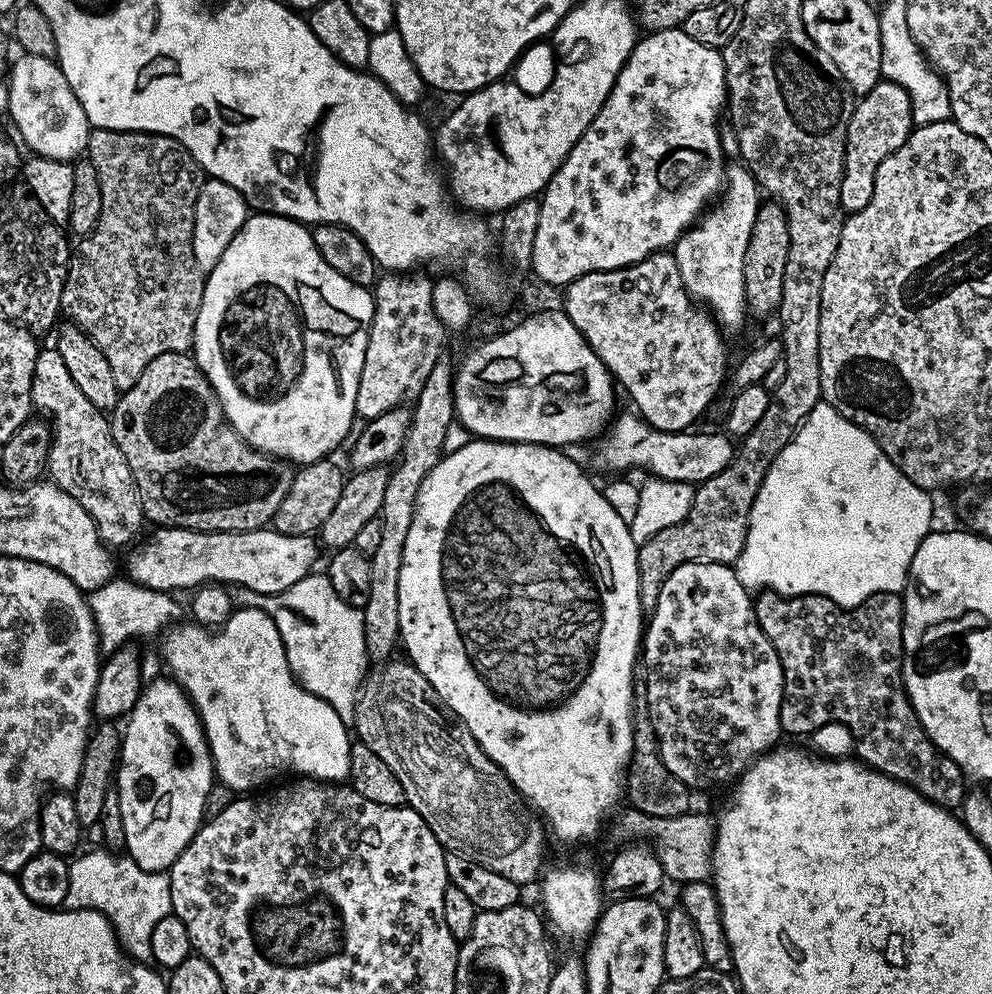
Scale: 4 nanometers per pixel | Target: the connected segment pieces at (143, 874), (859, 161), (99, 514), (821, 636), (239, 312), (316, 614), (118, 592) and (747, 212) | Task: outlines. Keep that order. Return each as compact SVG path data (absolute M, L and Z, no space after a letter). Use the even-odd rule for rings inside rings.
M88 850L86 852L88 853L85 856L77 855L68 865L69 886L63 907L69 912L94 910L98 914L102 914L116 932L116 938L119 940L121 948L133 960L137 962L151 961L150 938L154 934L154 926L158 926L158 922L162 922L162 918L173 915L168 873L142 870L142 866L135 864L127 854L117 854L112 850Z
M881 79L874 90L855 101L846 130L844 169L840 179L840 206L845 213L863 210L870 198L874 198L874 178L878 174L878 166L882 166L890 154L906 143L913 127L910 94L906 94L906 90L893 80Z
M44 347L37 353L32 386L32 406L50 421L52 445L48 451L46 472L51 483L57 484L70 498L74 498L94 518L94 526L109 549L117 550L128 544L146 524L144 507L134 482L134 474L118 450L112 437L109 417L78 390L66 362L55 347Z
M764 590L755 597L754 607L758 626L780 655L780 665L784 667L781 733L807 737L815 728L831 723L844 724L852 735L855 755L869 768L909 784L939 808L956 810L961 807L966 793L964 772L948 755L937 750L934 741L924 733L924 727L920 725L920 719L904 692L900 661L904 655L904 602L901 593L879 592L866 598L866 602L857 608L845 610L820 598L789 598Z
M252 214L234 234L233 241L226 247L226 252L222 254L218 264L207 273L202 306L198 310L196 329L192 335L191 351L202 374L210 382L214 394L218 394L218 402L222 406L224 416L236 433L250 447L260 452L267 452L269 456L287 460L296 466L303 466L315 460L331 457L332 451L344 440L344 408L351 409L356 398L356 378L362 370L368 331L375 309L373 293L367 287L348 281L334 270L333 266L328 265L316 249L311 231L300 221L275 214Z
M309 574L289 589L271 596L237 587L234 600L246 608L260 608L278 626L282 646L296 681L310 694L322 698L346 722L356 715L356 693L364 683L369 667L364 613L338 598L326 574Z
M129 578L120 579L112 579L106 586L102 586L87 597L88 606L96 623L96 634L100 638L100 647L108 654L125 647L135 636L148 636L151 632L159 633L167 629L180 612L175 595L167 591L146 588Z
M743 166L729 167L718 203L711 210L705 211L674 245L676 265L682 274L682 282L688 295L705 309L711 310L715 319L725 329L738 327L743 322L744 316L746 317L744 299L746 242L750 242L750 230L754 230L754 218L761 203L762 192L752 173Z

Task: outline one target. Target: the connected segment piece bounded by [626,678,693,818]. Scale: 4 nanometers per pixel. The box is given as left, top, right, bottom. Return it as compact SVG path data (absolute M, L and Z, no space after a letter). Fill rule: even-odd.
M640 678L633 683L634 697L634 735L632 738L632 760L626 773L626 800L631 807L645 812L648 816L670 818L683 816L689 811L693 793L687 784L682 783L670 770L666 770L666 762L662 762L662 754L658 746L656 731L648 716L648 682Z

